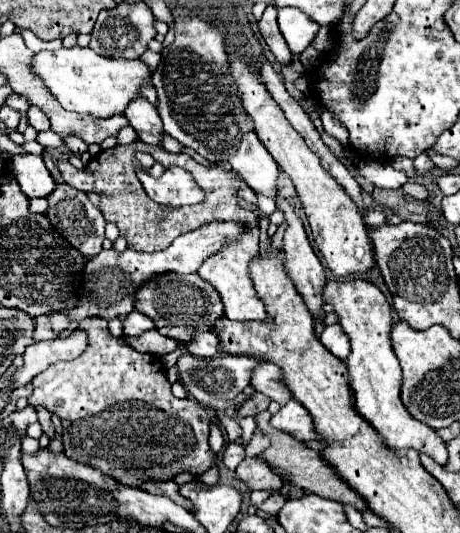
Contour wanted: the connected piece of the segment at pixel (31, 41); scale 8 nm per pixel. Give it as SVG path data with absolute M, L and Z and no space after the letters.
M23 29L23 39L25 39L25 45L33 51L33 53L39 53L39 51L45 51L45 49L59 49L63 45L63 39L53 39L53 41L41 41L39 37L35 37L29 29Z

